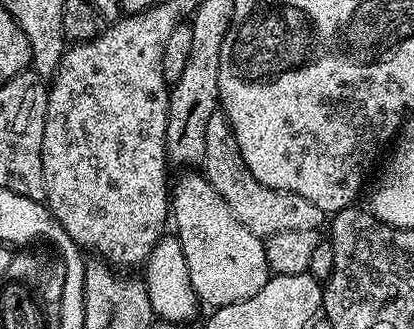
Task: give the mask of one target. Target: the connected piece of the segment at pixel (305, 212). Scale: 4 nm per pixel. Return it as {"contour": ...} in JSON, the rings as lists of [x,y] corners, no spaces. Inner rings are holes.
{"contour":[[[222,112],[209,116],[209,125],[205,127],[205,156],[201,170],[209,180],[209,184],[213,184],[215,191],[225,200],[225,204],[229,204],[229,208],[233,208],[233,216],[237,216],[237,220],[241,220],[241,224],[245,224],[245,228],[249,228],[249,232],[253,232],[258,238],[266,240],[277,232],[319,230],[322,222],[325,222],[323,210],[317,208],[317,204],[309,204],[309,200],[305,200],[305,196],[294,194],[288,190],[269,188],[265,184],[261,184],[261,180],[257,180],[257,176],[253,176],[253,172],[249,172],[249,168],[241,156],[241,148],[237,148],[237,140],[233,136],[229,120]]]}

